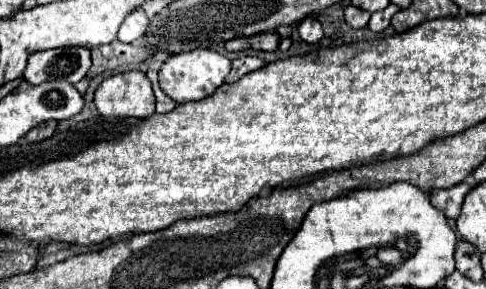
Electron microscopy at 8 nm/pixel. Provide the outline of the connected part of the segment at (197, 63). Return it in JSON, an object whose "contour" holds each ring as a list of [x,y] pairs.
{"contour":[[[197,48],[197,50],[189,50],[189,52],[179,52],[179,54],[169,56],[169,60],[161,66],[159,86],[177,104],[191,102],[191,100],[203,100],[205,96],[213,94],[225,82],[225,76],[229,74],[229,70],[231,70],[229,58],[221,56],[215,50]]]}

